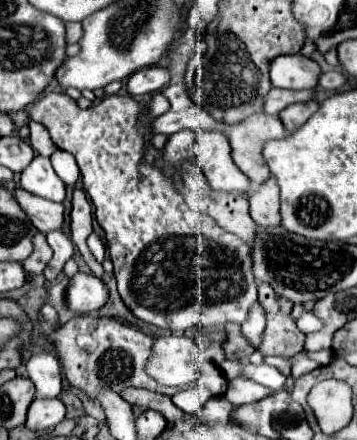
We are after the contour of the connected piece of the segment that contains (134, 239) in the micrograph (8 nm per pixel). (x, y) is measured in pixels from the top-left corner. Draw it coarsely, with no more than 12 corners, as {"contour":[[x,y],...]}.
{"contour":[[130,96],[30,110],[74,154],[136,318],[244,322],[250,246],[148,164]]}

